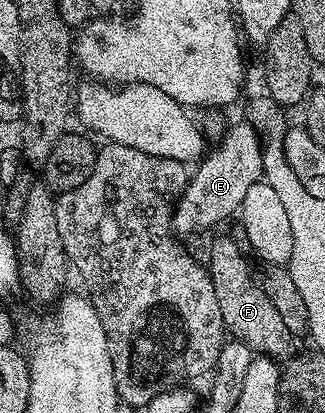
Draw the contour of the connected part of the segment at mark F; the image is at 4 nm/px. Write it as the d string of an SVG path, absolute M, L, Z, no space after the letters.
M217 239L209 247L207 270L211 277L211 285L215 285L215 298L219 301L219 313L223 313L223 325L226 332L236 342L245 343L258 356L278 361L284 360L294 350L292 347L293 343L295 343L295 336L287 329L287 325L283 325L283 317L279 317L279 312L276 311L275 305L271 305L271 297L267 297L267 293L263 293L258 276L255 271L253 275L248 261L245 260L246 252L243 250L242 244L238 243L233 239Z

